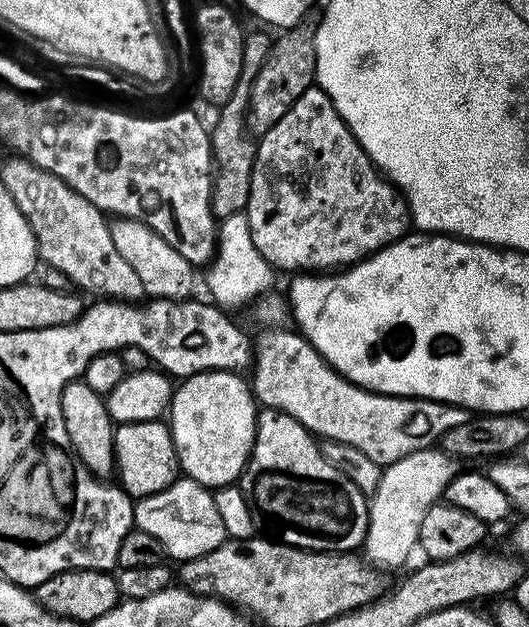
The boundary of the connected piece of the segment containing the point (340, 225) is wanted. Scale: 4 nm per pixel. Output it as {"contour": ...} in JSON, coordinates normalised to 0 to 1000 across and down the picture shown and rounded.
{"contour":[[[603,137],[573,144],[573,150],[558,156],[558,169],[550,169],[550,175],[543,175],[543,182],[535,182],[535,188],[527,188],[527,195],[512,201],[512,207],[497,212],[484,225],[484,233],[486,249],[478,255],[478,276],[474,278],[474,309],[461,340],[474,360],[474,386],[482,386],[482,399],[490,399],[490,405],[497,405],[497,411],[507,421],[516,423],[518,429],[531,432],[533,427],[535,432],[546,434],[544,437],[607,437],[616,431],[645,431],[654,424],[677,421],[692,408],[703,408],[705,404],[750,383],[760,383],[775,368],[773,324],[758,311],[758,305],[739,289],[728,285],[720,270],[686,239],[686,233],[675,223],[675,215],[662,207],[656,195],[648,195],[626,156]]]}

